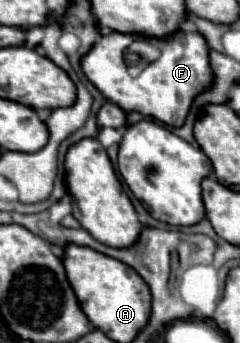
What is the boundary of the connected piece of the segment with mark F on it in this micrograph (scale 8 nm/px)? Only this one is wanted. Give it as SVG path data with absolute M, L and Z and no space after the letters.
M118 32L102 36L94 44L94 48L82 58L84 74L110 102L118 104L122 110L136 110L172 128L182 126L192 108L194 96L198 96L198 92L206 92L206 88L210 88L214 80L214 74L210 72L210 48L204 36L198 32L176 32L170 38L156 40L156 48L160 50L158 60L150 62L136 78L128 74L122 58L124 48L130 46L132 40L132 36Z

